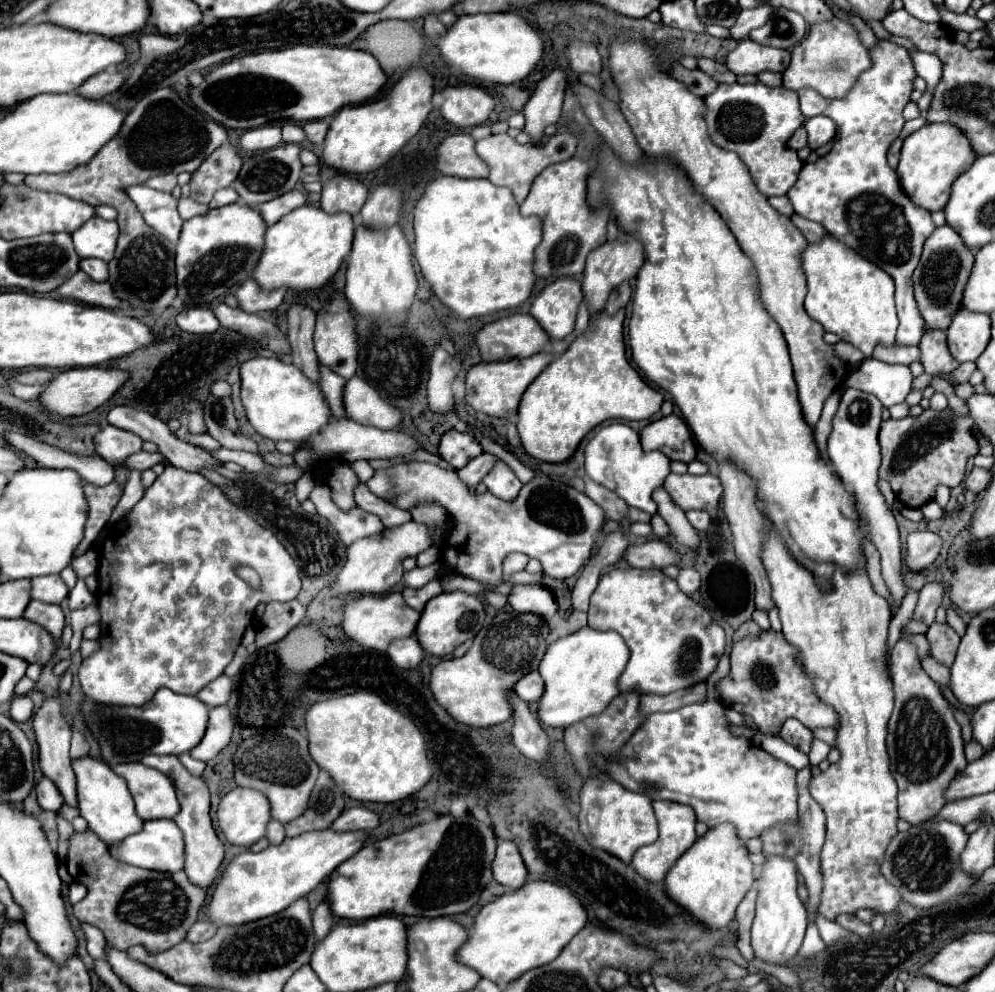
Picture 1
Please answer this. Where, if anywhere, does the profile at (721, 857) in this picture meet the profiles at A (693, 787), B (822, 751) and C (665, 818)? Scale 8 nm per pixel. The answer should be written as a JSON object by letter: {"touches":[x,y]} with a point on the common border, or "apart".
{"A":{"touches":[732,825]},"B":"apart","C":{"touches":[679,857]}}

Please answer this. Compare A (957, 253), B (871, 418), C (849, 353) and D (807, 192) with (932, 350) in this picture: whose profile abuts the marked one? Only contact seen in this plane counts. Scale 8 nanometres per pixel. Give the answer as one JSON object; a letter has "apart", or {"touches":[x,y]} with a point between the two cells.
{"A":{"touches":[935,328]},"B":"apart","C":"apart","D":{"touches":[921,337]}}

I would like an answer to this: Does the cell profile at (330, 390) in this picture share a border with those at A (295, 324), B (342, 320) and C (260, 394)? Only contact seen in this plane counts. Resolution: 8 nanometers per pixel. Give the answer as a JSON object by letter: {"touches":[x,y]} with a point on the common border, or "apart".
{"A":{"touches":[319,375]},"B":{"touches":[333,371]},"C":{"touches":[325,400]}}

